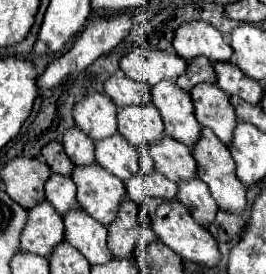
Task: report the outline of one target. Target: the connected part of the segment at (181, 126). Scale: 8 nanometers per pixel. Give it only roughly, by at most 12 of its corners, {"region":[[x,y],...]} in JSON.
{"region":[[174,80],[150,88],[164,132],[192,148],[200,124]]}

